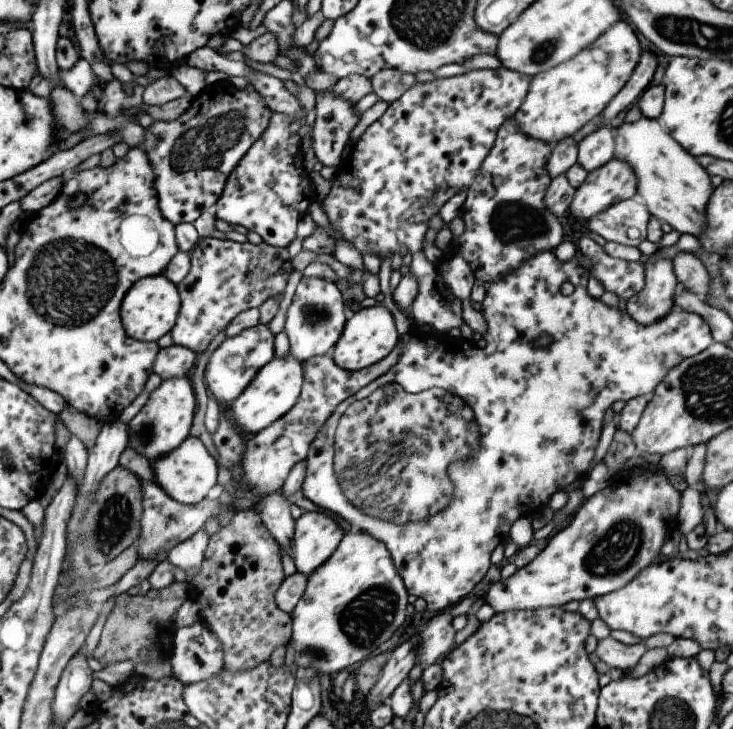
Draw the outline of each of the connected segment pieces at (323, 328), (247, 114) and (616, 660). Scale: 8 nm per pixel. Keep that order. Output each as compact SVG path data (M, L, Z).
M303 276L286 312L283 332L288 334L290 354L303 362L313 356L331 352L342 336L349 314L337 284L321 278Z
M230 81L227 83L228 88L226 82L205 86L205 92L194 96L190 102L190 109L180 118L172 122L154 121L150 128L146 129L144 142L137 146L147 155L151 168L156 174L154 188L158 192L158 207L164 218L174 226L193 223L196 218L213 208L212 204L220 198L226 180L236 168L236 164L244 158L248 149L268 128L272 112L266 100L258 94L258 90L249 83L243 89L234 86Z
M612 637L599 640L595 650L596 656L602 662L608 664L610 668L622 670L624 674L628 670L632 670L640 662L640 657L644 656L646 651L645 641L628 646L621 642L616 642Z

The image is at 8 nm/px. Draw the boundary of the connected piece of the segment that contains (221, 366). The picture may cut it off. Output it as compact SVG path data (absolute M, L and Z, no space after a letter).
M265 324L242 330L235 337L227 338L210 356L204 371L204 380L208 384L207 393L216 398L217 404L228 404L238 398L242 391L254 380L258 370L266 366L275 354L276 337Z

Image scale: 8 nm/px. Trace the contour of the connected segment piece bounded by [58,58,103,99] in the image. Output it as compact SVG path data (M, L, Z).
M83 58L78 59L77 64L68 70L62 70L58 66L58 82L66 86L78 99L91 89L98 92L103 86L101 80L93 74L90 63Z

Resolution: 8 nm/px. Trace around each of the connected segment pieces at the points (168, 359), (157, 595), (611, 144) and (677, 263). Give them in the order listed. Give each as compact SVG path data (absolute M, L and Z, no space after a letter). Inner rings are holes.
M172 345L158 351L152 372L162 380L186 376L197 362L198 354L182 345Z
M174 581L166 588L150 589L146 595L121 593L115 598L111 614L102 629L95 656L106 666L124 660L132 662L156 662L171 658L175 626L174 614L190 596L188 582Z
M602 125L577 143L578 162L588 173L602 168L614 156L615 139L610 129L610 125Z
M678 252L673 260L673 272L679 287L704 298L710 294L710 274L698 256Z

